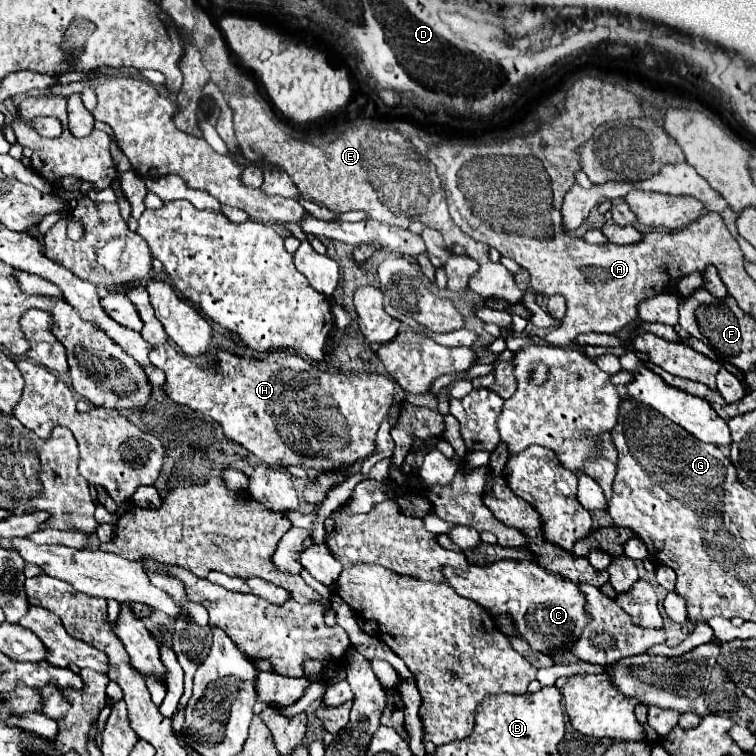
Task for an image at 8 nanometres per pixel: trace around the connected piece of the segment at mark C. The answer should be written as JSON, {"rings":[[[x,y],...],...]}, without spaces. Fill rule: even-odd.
{"rings":[[[495,560],[485,566],[471,564],[465,570],[441,566],[441,572],[447,584],[451,584],[459,596],[481,604],[491,614],[511,614],[519,636],[525,638],[533,650],[559,654],[571,646],[575,638],[579,638],[583,624],[587,624],[587,614],[583,612],[585,602],[577,584],[547,574],[547,570],[543,570],[537,562]]]}

